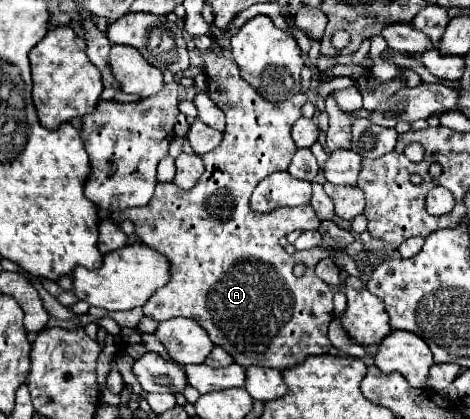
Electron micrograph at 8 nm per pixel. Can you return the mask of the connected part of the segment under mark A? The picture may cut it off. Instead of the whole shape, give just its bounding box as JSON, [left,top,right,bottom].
[110,52,334,370]

